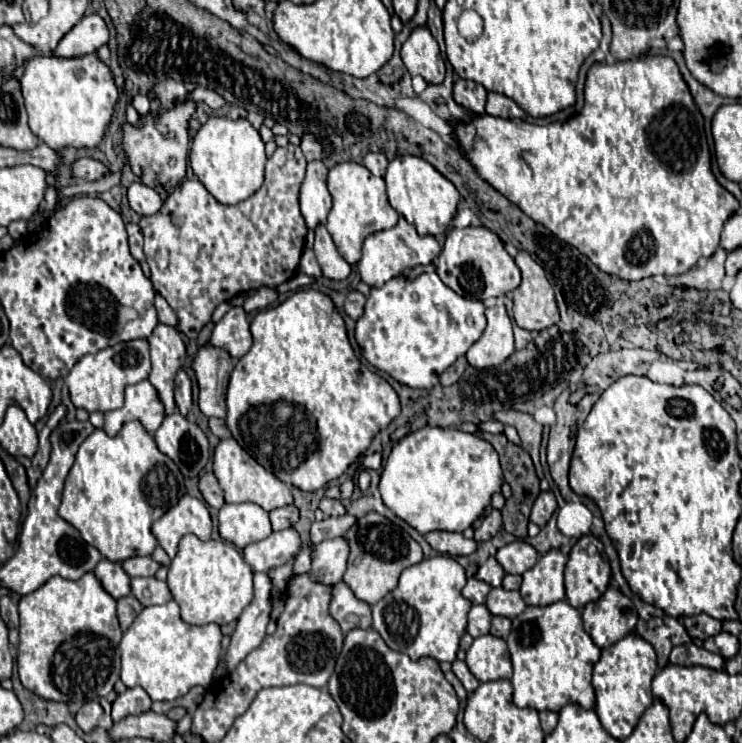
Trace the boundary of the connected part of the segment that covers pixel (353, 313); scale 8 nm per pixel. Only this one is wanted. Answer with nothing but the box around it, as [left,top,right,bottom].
[344,291,366,321]

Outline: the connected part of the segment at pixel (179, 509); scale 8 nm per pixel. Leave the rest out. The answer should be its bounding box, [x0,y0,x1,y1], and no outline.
[150,495,212,557]

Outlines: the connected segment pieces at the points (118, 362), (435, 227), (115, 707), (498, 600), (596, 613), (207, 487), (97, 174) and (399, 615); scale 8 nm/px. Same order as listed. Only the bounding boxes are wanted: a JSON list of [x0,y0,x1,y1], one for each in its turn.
[[66,339,150,413],[384,155,460,235],[112,687,152,723],[486,587,526,617],[582,587,638,649],[198,473,224,509],[72,159,106,181],[372,555,472,661]]

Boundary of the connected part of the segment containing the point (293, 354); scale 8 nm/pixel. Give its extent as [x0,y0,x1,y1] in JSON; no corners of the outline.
[226,289,400,491]

